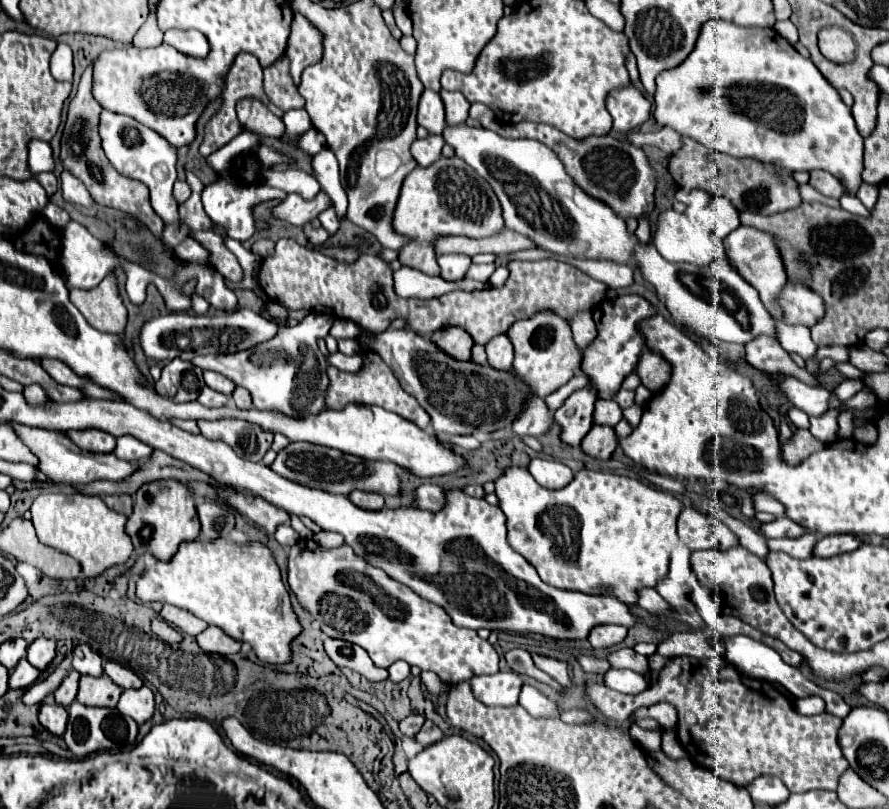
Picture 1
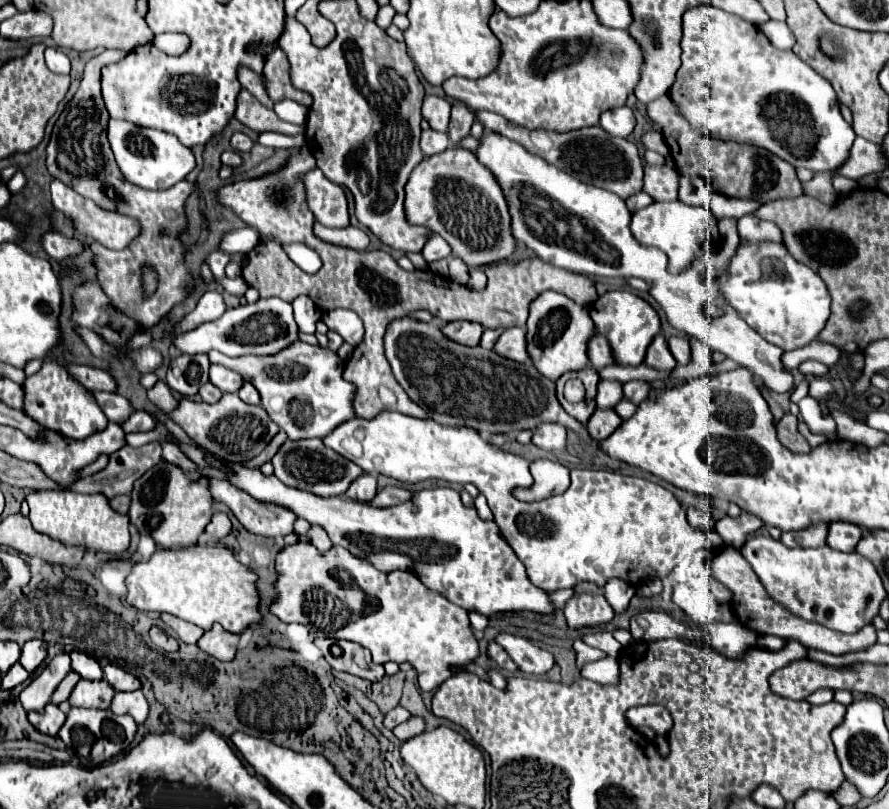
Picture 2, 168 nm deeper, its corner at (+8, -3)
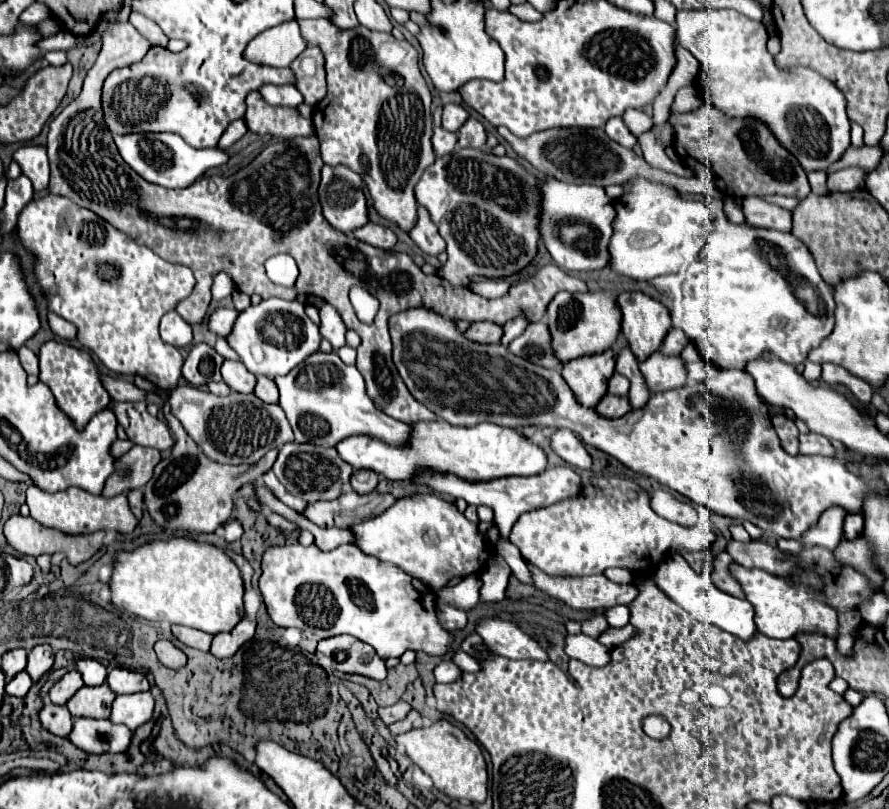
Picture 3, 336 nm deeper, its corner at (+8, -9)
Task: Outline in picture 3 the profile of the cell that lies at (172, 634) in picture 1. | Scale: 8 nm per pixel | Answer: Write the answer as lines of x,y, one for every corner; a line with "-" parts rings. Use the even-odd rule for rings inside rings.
159,640
155,644
155,652
157,652
159,662
167,668
181,668
187,662
187,656
179,648
175,648
169,640

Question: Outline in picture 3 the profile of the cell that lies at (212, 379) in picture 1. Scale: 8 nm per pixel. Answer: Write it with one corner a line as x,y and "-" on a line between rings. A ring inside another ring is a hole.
225,360
221,366
223,382
233,390
241,394
251,394
255,388
255,376
243,366
243,362
229,362

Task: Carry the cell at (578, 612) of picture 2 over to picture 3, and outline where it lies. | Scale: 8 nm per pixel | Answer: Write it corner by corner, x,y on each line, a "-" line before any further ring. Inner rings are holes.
529,566
535,586
547,596
571,606
573,610
607,610
617,604
629,604
637,596
633,584
613,584
605,576
587,578
551,578
541,570

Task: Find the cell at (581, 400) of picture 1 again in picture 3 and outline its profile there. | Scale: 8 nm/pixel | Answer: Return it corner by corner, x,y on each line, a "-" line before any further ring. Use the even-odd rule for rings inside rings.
607,350
589,358
567,362
561,374
571,386
575,400
587,408
595,408
599,404
599,398
603,398
607,392
607,382
613,374
613,366
615,354
613,350

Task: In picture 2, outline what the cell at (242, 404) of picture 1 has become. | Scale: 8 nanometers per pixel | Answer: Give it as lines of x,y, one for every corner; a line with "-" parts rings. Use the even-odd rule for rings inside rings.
245,382
243,388
239,390
239,396
243,402
249,402
249,404
261,404
261,398
259,398
259,392
257,388
253,388
251,382

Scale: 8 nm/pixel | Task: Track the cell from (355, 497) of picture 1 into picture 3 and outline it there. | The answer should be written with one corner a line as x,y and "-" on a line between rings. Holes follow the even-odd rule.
355,470
353,476
351,476
351,488
357,494
373,492
377,488
377,482
379,482
379,476
371,470

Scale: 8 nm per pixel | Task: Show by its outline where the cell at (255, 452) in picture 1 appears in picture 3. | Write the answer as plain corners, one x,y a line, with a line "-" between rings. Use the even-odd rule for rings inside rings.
187,384
171,390
169,404
171,414
183,424
185,432
207,454
207,458
219,464
255,464
271,448
293,442
291,426
279,404
265,404
255,394
231,392
229,396
219,398

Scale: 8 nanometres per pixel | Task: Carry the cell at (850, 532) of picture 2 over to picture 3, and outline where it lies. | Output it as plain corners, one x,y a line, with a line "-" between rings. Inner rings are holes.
847,514
843,524
843,540
855,540
863,532
863,514

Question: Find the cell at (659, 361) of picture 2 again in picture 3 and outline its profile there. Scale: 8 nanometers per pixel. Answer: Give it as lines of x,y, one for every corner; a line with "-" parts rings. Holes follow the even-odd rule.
673,328
673,330
669,330
669,334
665,336
659,352
661,352
661,354
681,354
681,350
685,348
687,342
689,342
689,340
687,340
687,336
683,334
683,330

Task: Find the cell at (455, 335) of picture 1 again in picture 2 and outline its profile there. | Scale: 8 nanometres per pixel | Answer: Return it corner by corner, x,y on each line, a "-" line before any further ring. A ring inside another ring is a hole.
453,320
443,328
443,334
447,334
447,338
459,342
459,344
467,344
467,346
477,346
483,334
483,326
477,322
469,322
469,320

